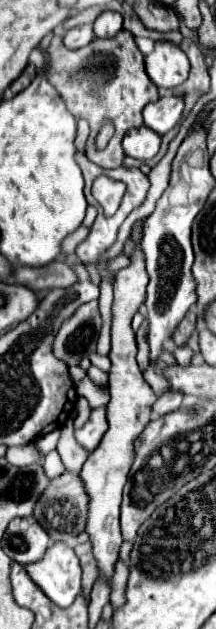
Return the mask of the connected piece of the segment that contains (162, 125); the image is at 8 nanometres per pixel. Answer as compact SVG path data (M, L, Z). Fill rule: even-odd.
M166 95L160 97L156 103L144 107L144 123L158 135L166 135L170 129L174 129L180 123L182 111L184 103L174 95Z

